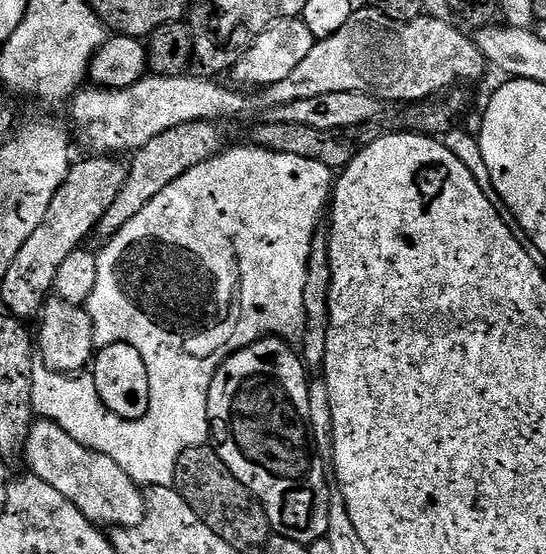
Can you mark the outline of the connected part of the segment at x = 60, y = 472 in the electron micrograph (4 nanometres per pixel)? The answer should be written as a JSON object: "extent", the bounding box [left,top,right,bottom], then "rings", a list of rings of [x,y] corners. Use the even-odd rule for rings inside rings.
{"extent":[23,420,144,529],"rings":[[[37,420],[33,424],[24,448],[23,460],[28,461],[31,476],[42,479],[59,491],[97,526],[112,525],[116,529],[134,529],[144,522],[144,493],[141,486],[132,481],[114,463],[113,459],[87,449],[72,439],[58,423]]]}

